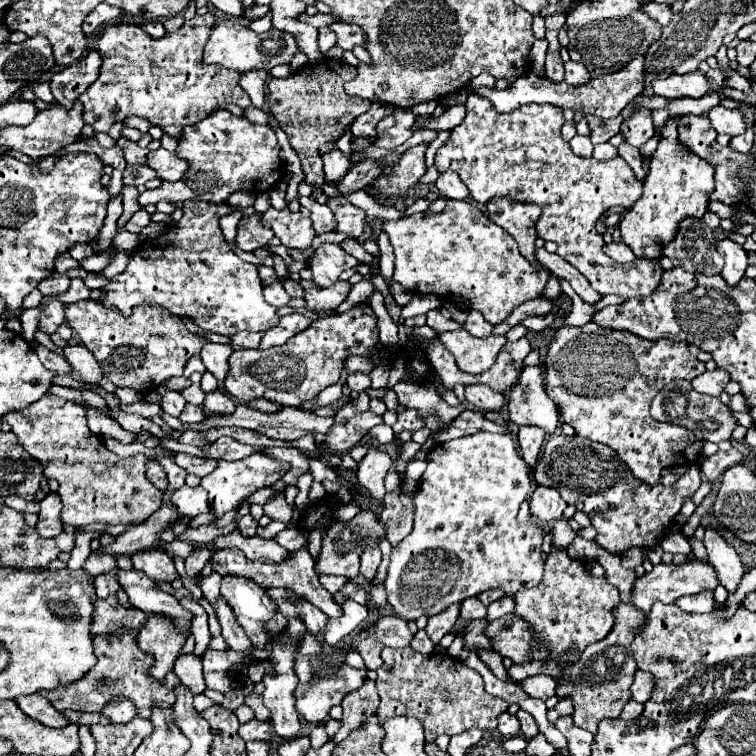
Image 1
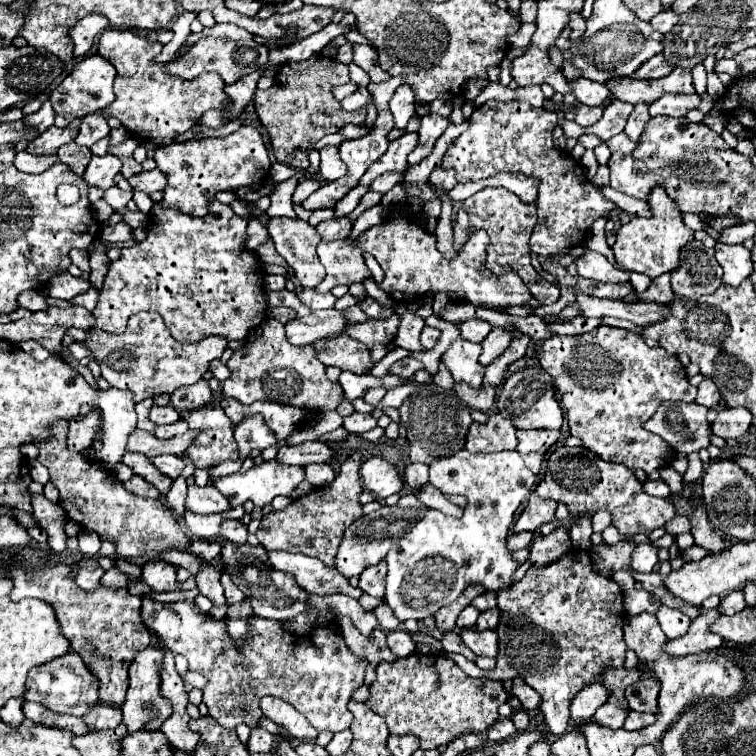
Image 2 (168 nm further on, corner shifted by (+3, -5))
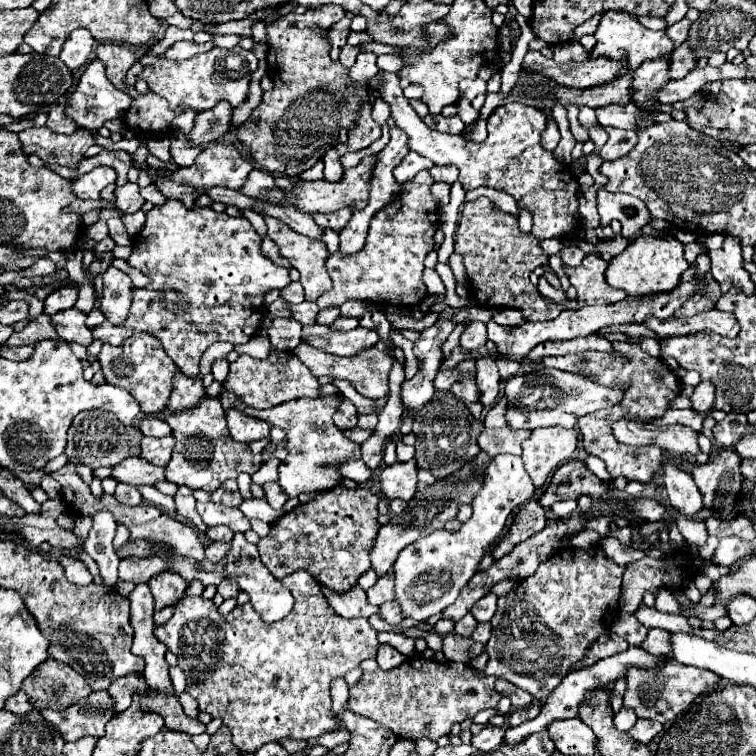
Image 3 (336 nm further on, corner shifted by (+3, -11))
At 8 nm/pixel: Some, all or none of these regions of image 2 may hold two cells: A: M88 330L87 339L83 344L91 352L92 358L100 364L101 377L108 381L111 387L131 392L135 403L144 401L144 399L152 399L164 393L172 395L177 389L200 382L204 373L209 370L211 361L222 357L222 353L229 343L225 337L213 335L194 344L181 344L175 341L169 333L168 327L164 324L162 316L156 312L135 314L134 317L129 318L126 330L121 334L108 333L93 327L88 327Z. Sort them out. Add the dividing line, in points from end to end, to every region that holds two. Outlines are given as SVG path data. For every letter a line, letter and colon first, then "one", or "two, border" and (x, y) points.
A: one

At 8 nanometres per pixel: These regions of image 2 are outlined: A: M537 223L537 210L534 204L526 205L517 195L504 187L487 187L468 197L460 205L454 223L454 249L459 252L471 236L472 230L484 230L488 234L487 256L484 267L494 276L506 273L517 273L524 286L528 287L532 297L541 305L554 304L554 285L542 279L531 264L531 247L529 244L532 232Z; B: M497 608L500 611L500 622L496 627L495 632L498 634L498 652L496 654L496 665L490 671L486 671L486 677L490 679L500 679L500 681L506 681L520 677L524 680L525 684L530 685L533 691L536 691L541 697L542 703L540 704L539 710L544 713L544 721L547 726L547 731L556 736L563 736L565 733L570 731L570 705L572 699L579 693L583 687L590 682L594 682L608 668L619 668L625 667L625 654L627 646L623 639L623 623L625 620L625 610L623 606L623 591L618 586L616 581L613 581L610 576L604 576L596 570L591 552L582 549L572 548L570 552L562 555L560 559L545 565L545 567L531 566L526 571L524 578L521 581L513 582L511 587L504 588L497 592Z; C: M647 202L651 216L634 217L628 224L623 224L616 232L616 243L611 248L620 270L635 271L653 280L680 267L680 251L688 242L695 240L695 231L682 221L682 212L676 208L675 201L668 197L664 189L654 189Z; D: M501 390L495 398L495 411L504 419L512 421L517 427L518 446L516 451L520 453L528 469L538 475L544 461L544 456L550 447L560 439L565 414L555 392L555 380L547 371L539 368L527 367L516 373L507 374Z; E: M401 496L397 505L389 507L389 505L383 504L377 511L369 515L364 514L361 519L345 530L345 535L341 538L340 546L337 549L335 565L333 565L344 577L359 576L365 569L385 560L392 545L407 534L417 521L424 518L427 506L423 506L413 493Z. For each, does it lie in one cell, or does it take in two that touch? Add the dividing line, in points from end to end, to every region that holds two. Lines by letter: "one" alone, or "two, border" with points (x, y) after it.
A: one
B: one
C: one
D: two, border (517, 429), (538, 428), (559, 429)
E: one

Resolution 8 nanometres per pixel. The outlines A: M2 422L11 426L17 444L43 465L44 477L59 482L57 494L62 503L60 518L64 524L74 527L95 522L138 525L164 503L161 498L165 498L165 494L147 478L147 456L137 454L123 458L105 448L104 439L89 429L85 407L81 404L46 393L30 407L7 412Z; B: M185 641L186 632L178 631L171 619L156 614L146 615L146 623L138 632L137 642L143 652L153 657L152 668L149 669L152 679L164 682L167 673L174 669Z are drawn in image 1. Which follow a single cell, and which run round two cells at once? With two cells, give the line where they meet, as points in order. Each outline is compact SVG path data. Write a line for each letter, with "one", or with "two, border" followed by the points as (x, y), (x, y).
A: one
B: one

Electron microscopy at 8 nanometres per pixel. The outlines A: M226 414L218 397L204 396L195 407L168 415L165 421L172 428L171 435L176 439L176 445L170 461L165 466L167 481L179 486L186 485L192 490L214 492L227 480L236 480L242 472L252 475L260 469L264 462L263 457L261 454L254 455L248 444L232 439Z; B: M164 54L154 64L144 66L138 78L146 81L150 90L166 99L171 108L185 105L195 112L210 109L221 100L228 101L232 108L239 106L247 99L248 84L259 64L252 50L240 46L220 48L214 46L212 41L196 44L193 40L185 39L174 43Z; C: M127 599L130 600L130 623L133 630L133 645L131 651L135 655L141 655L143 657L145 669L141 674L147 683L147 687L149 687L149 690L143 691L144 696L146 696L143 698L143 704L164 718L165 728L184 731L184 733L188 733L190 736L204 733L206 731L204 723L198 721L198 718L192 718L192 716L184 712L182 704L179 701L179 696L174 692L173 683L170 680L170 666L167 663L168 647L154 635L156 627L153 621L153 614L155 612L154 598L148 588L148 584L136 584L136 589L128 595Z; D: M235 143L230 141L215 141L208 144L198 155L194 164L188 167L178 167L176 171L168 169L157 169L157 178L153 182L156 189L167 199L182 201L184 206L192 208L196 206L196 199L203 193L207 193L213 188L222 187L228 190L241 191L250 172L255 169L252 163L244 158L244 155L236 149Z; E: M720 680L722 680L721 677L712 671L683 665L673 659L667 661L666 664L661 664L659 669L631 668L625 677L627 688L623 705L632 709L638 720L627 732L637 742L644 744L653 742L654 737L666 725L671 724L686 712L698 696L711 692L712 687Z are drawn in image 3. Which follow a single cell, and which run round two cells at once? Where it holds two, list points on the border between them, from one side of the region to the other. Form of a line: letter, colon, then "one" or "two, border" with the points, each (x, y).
A: one
B: two, border (214, 46), (206, 52), (198, 52), (180, 60), (172, 60), (163, 56)
C: two, border (149, 690), (154, 690), (164, 695), (175, 694)
D: one
E: two, border (638, 718), (654, 720), (665, 725)

